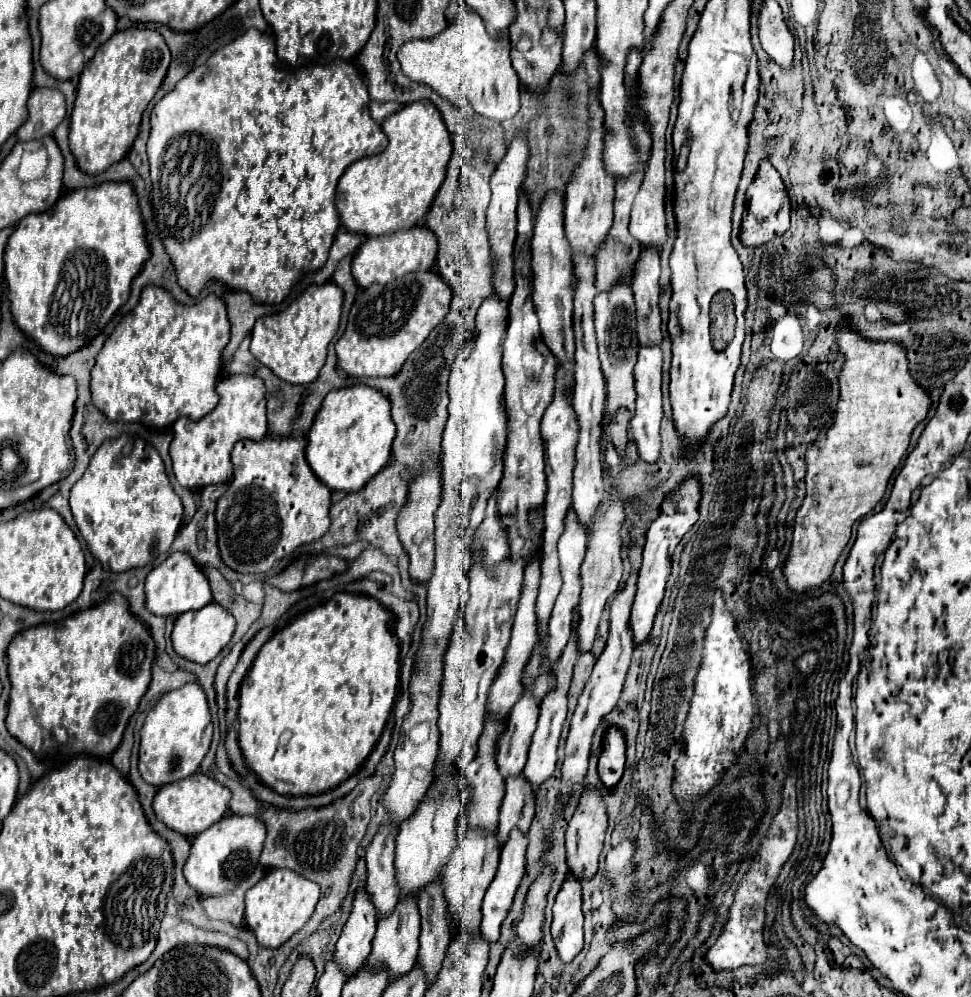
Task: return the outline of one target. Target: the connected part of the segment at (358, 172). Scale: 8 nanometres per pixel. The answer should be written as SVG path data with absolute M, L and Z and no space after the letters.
M413 102L381 124L389 146L373 156L351 164L337 184L335 206L341 224L349 232L363 236L393 234L397 230L413 228L427 214L451 160L453 140L447 132L441 112L431 102Z

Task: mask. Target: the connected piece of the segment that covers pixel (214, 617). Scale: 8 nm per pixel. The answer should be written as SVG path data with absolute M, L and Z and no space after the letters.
M211 602L205 608L197 610L197 612L185 612L183 616L179 616L175 620L175 628L173 628L173 634L171 634L173 650L179 656L183 656L185 660L191 660L191 662L197 662L197 664L207 664L231 640L233 630L235 630L233 616L225 608L221 608L219 604Z

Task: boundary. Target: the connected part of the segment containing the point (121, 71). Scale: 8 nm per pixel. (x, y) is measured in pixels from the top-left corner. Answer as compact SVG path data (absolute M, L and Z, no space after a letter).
M127 28L115 32L115 36L111 36L111 40L107 40L107 44L103 44L103 48L85 64L77 86L69 132L71 152L81 172L99 174L127 156L139 134L141 116L157 94L169 62L169 48L159 32Z

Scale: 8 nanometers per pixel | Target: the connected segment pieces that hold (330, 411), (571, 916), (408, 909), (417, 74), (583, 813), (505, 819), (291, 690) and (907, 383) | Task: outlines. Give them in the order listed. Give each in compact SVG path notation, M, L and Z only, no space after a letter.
M357 384L327 394L309 430L305 456L315 476L327 484L329 490L357 492L385 468L391 456L393 438L395 424L391 420L391 402L379 390Z
M567 872L553 904L553 942L563 962L571 962L583 948L583 912L581 912L581 880Z
M407 896L407 900L399 900L393 912L385 918L379 920L377 932L373 938L373 948L369 954L369 964L377 968L379 964L385 964L389 968L389 980L395 976L401 976L411 970L415 964L415 952L419 950L419 908L417 908L417 898Z
M467 8L457 14L453 22L441 32L441 36L433 36L431 40L409 40L405 42L397 58L401 62L401 70L413 82L421 82L431 86L439 96L463 106L465 102L481 116L505 122L513 118L519 110L519 78L515 68L511 66L509 56L509 40L493 38L483 18Z
M597 786L585 788L573 818L569 820L567 834L565 834L567 864L573 870L573 874L579 876L581 880L591 880L595 876L595 872L597 872L597 858L599 858L599 852L603 848L605 830L607 830L607 806L603 802L603 796L601 796Z
M523 772L515 776L515 780L507 780L505 798L499 814L499 836L501 842L507 840L509 832L519 826L523 832L529 830L529 824L535 814L535 792L527 788L527 780L523 780Z
M339 592L335 594L327 604L321 604L305 614L301 614L297 620L293 620L289 626L279 630L271 640L265 642L265 646L259 650L245 682L241 682L239 690L239 748L243 754L243 760L251 766L251 770L277 794L289 794L289 796L307 796L307 794L321 794L349 776L357 772L357 768L365 762L373 746L377 744L385 722L391 714L395 696L397 696L397 686L399 686L399 638L395 634L395 618L393 614L371 596L363 594L349 594L349 592Z
M845 328L839 330L837 340L839 340L841 352L845 354L845 364L839 374L841 400L839 400L837 416L833 424L825 428L819 440L813 442L811 448L807 450L807 458L805 458L807 496L803 500L803 506L797 512L791 554L783 568L789 588L793 588L795 592L803 592L811 586L819 586L831 576L841 550L851 538L855 520L869 514L877 506L877 502L883 498L889 476L899 466L901 456L909 448L909 436L913 428L921 420L925 420L929 406L931 406L927 392L919 384L915 384L909 374L905 348L901 344L865 340L859 334L845 330Z

